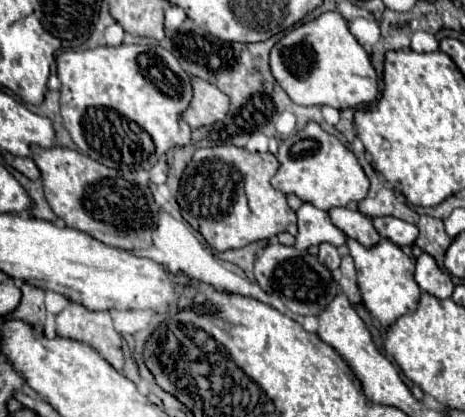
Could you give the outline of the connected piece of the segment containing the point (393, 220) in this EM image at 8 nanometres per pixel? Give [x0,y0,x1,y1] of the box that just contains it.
[373,217,419,247]

